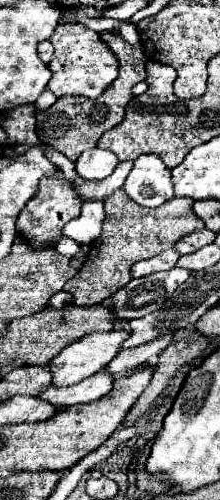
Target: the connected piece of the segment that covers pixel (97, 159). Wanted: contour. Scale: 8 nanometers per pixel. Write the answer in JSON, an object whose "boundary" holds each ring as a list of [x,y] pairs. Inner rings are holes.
{"boundary":[[[92,148],[92,150],[84,150],[80,154],[80,158],[76,160],[76,172],[84,180],[98,182],[98,180],[108,178],[114,172],[118,162],[120,160],[116,158],[114,152],[102,150],[102,148]]]}

